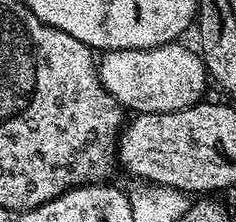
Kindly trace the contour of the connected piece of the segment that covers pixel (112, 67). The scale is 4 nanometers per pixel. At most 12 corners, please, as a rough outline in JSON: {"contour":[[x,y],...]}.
{"contour":[[180,41],[106,50],[97,74],[126,111],[162,114],[206,97]]}

